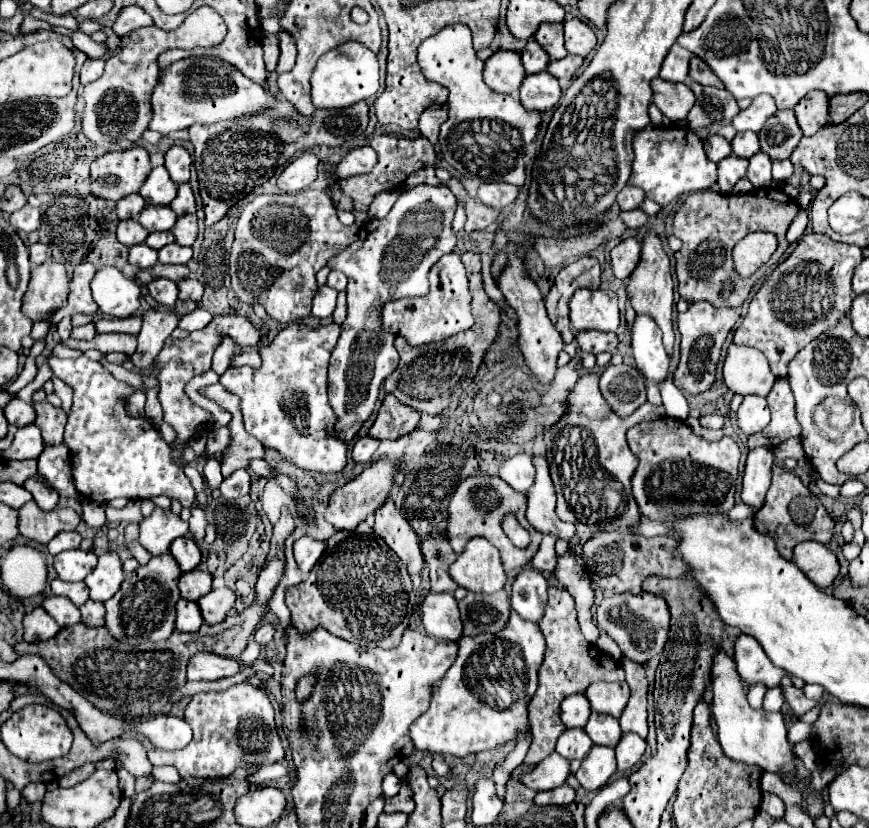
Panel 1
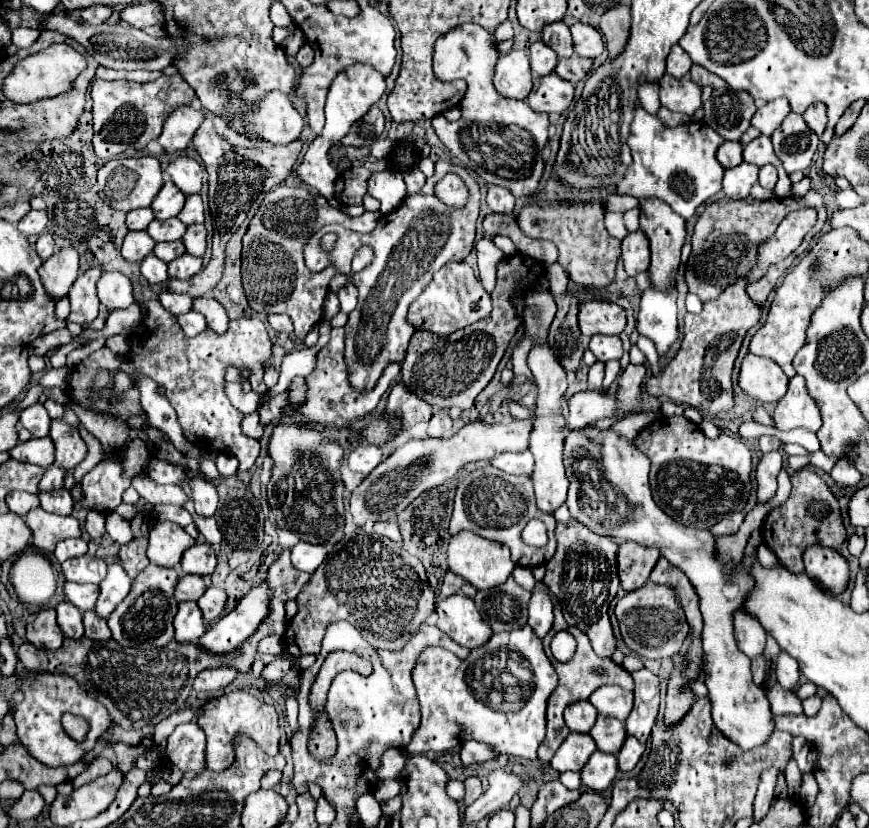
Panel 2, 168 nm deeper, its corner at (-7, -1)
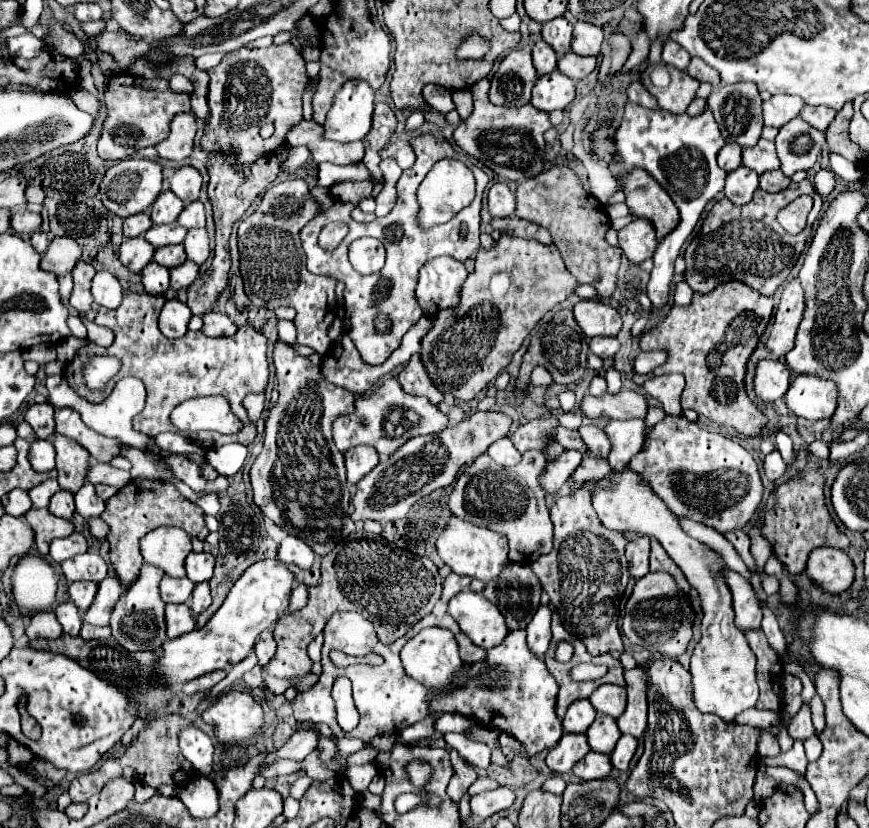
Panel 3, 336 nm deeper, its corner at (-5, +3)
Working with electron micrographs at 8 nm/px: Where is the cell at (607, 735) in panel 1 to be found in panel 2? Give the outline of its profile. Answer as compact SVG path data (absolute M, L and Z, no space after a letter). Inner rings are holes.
M599 715L597 723L593 725L589 735L593 737L593 741L595 741L599 751L617 755L621 745L623 745L623 741L625 741L625 737L627 737L627 731L623 729L623 721Z

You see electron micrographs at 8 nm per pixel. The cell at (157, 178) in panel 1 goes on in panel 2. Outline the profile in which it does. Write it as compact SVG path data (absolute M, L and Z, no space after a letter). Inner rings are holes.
M167 181L163 185L163 189L157 193L155 201L151 203L151 209L155 213L155 219L159 221L167 221L171 217L177 217L179 211L185 205L185 197L183 193L179 193L179 189L175 189L175 185L171 185L171 181Z

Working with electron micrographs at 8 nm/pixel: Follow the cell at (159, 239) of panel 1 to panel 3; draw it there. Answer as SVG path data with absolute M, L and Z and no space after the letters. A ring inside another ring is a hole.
M163 245L155 251L155 261L163 267L177 267L187 259L183 245Z

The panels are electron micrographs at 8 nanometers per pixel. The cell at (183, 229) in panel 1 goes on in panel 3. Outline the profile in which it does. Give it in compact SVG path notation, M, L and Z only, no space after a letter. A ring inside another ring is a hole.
M189 229L183 245L187 251L187 259L195 261L197 265L205 263L205 259L209 257L209 239L205 229Z

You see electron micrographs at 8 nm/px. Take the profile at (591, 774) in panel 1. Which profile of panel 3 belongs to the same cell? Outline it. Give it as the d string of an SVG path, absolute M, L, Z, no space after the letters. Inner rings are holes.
M591 751L591 753L587 753L581 761L575 763L573 773L575 773L579 779L587 781L587 779L605 779L605 777L611 773L611 769L613 769L613 765L611 765L609 755Z

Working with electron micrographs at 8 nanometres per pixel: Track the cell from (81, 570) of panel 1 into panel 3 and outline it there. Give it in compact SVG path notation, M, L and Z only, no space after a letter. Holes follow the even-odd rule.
M93 551L75 555L67 561L63 561L61 569L63 569L67 583L83 581L85 577L93 577L91 581L99 583L101 579L107 577L107 563L103 561L103 557L99 553L93 553Z

